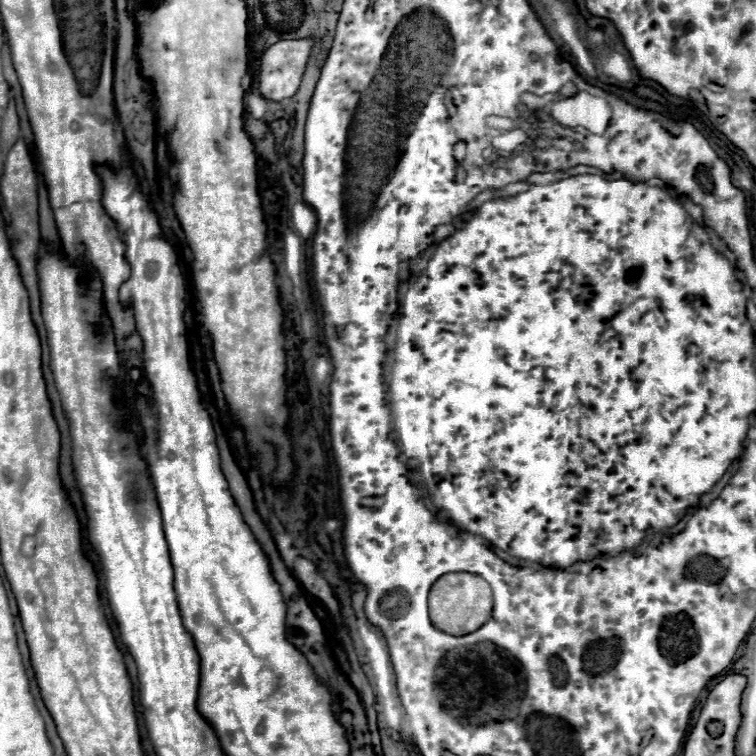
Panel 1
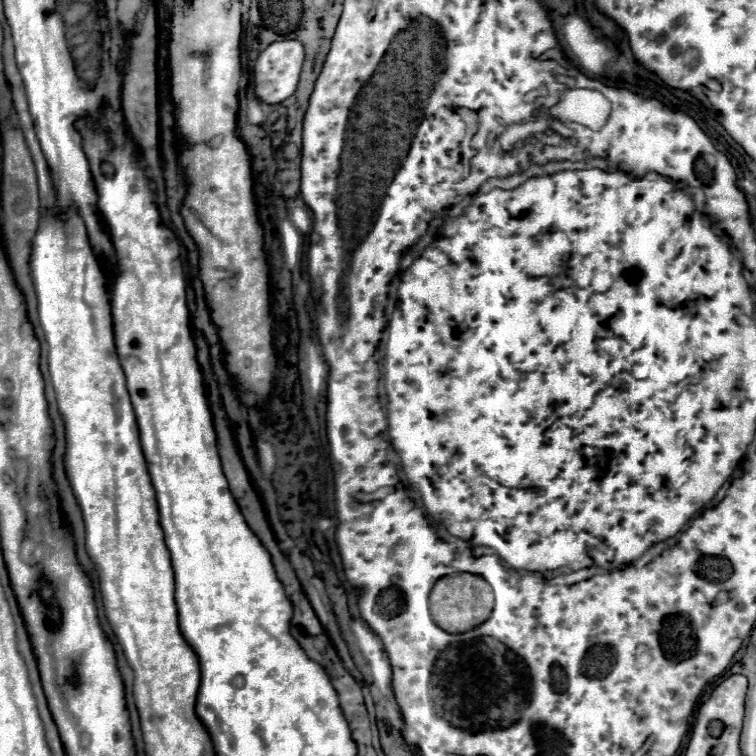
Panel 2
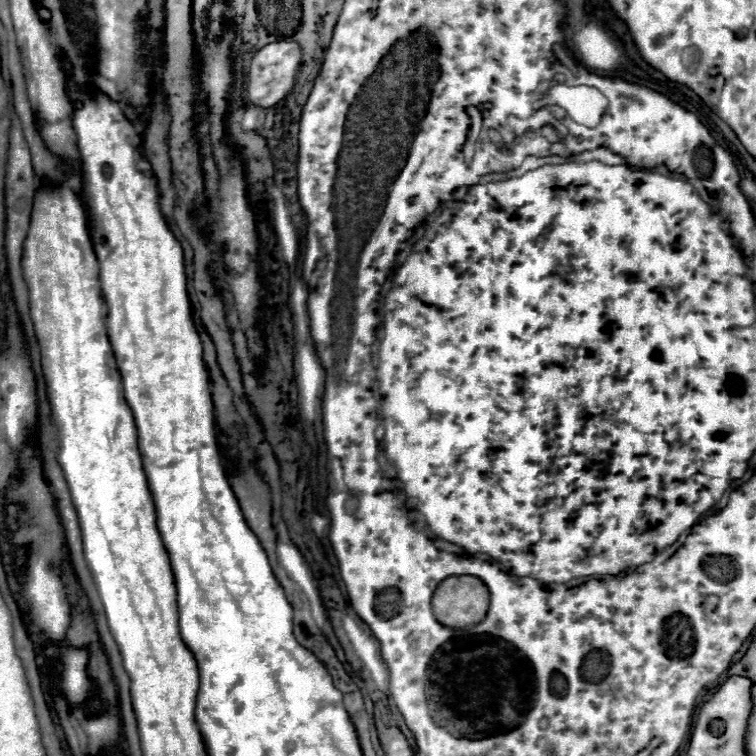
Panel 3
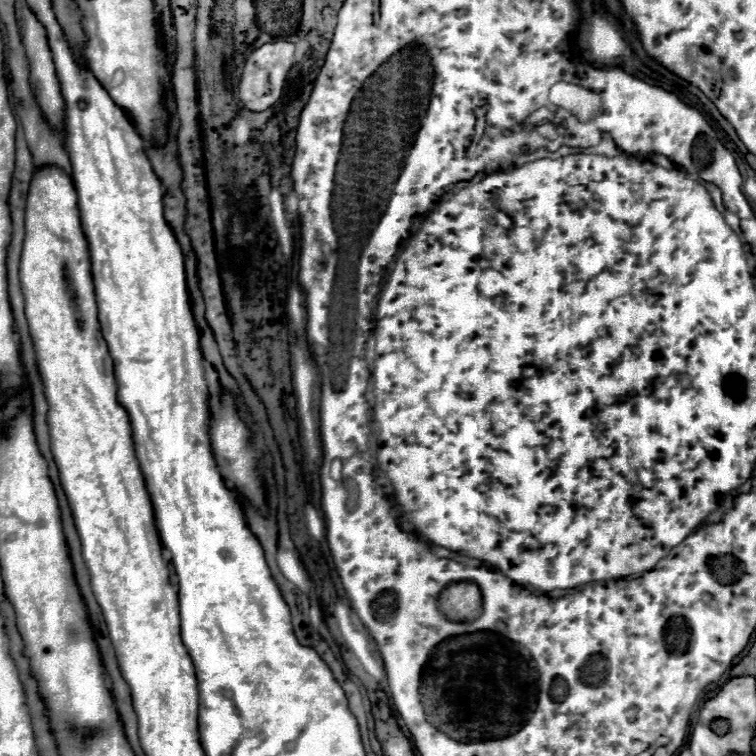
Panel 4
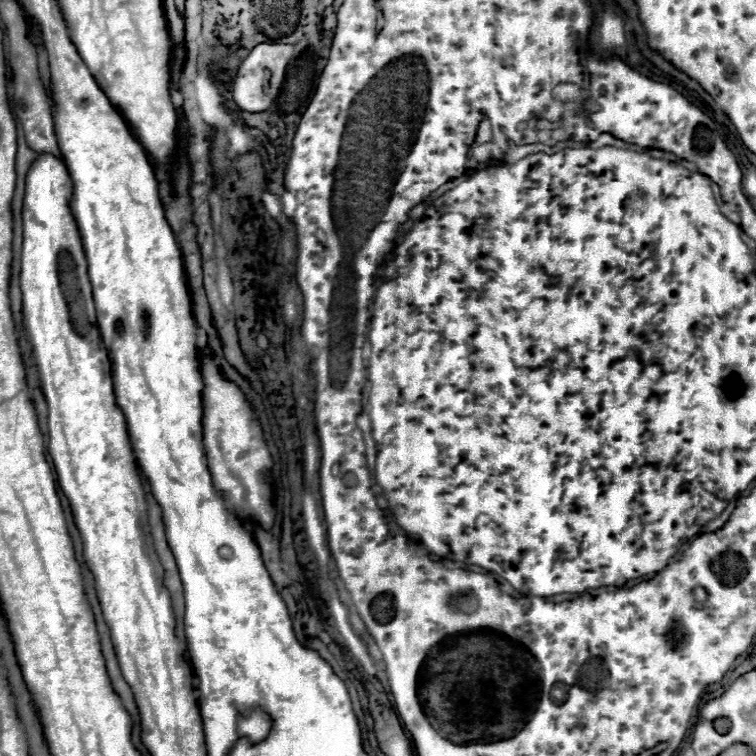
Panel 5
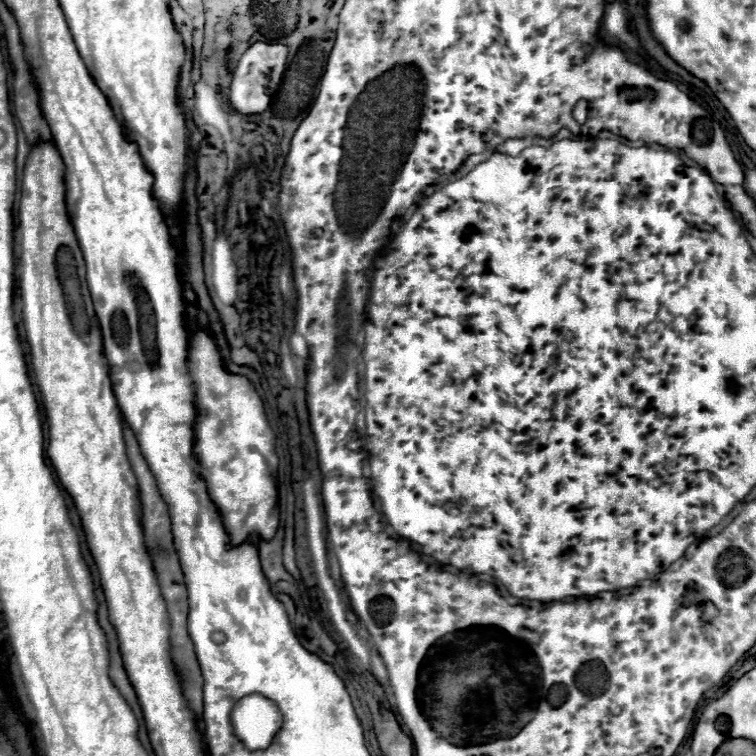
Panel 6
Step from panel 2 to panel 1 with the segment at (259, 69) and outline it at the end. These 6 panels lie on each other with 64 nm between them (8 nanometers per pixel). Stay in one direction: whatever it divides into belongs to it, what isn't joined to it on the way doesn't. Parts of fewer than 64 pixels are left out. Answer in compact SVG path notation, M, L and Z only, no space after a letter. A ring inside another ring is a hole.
M312 38L280 40L272 44L260 64L260 94L274 102L294 96L300 88L312 46Z

